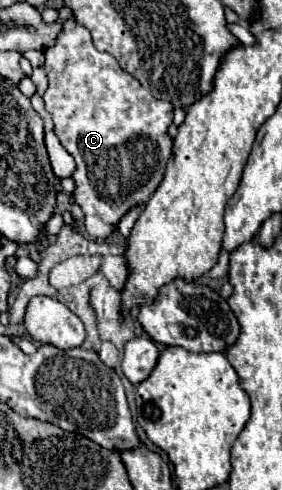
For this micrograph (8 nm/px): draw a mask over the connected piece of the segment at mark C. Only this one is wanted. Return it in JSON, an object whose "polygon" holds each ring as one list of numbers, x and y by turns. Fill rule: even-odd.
{"polygon":[[66,20,64,30,56,46,46,50,44,70,48,74,48,90,44,92,44,106,54,118,54,132,62,146,74,156,74,200,84,212,84,224,92,238,108,238,120,218,134,206,144,206,158,184,162,182,166,162,172,156,172,138,168,136,168,126,172,124,172,104,156,100,146,88,142,88,134,76,124,72,114,56,108,52,98,52,92,44,90,32]]}

